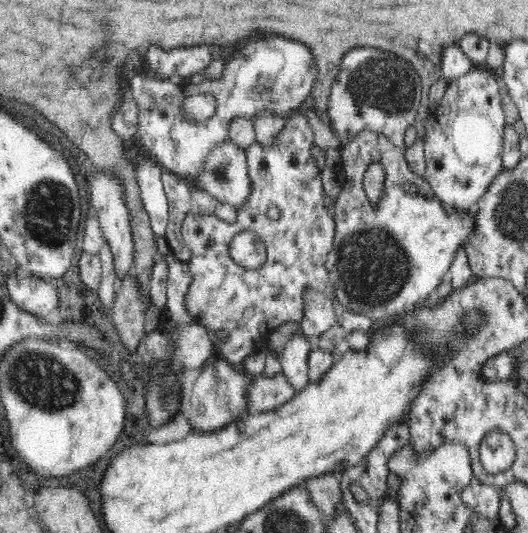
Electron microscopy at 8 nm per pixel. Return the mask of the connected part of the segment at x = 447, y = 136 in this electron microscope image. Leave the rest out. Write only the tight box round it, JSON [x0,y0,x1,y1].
[423,70,505,212]

